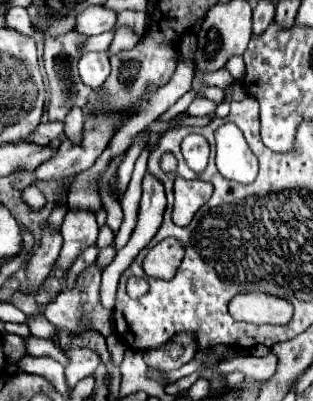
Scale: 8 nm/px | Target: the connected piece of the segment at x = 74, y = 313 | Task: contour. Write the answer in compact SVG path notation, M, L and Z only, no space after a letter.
M92 264L78 276L78 282L76 282L74 290L58 294L58 298L54 302L50 302L48 308L44 308L44 316L50 320L50 324L54 324L56 328L62 328L62 330L78 332L84 326L92 326L102 336L108 336L114 331L112 311L104 310L100 306L100 302L98 302L98 288L100 288L100 270Z

